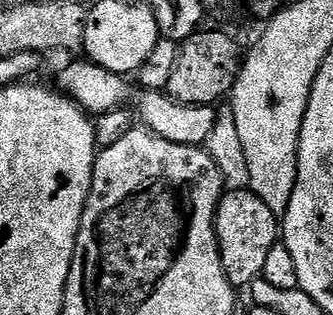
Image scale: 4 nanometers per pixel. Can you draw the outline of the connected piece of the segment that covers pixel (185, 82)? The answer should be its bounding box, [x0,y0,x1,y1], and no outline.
[166,29,244,107]

